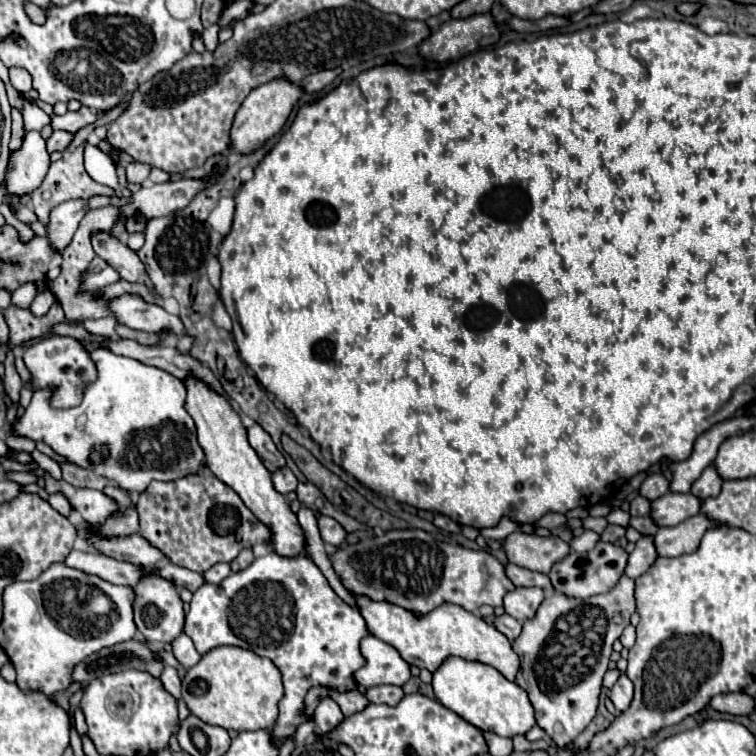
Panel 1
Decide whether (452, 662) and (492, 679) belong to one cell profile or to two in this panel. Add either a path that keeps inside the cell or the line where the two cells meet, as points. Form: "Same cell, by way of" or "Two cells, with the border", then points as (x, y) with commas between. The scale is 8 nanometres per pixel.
Same cell, by way of (469, 685)

